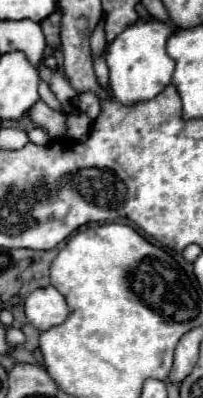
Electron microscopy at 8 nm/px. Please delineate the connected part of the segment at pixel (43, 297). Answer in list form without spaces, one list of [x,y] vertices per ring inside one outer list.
[[[45,287],[33,291],[25,299],[25,315],[29,323],[33,323],[39,331],[47,331],[51,327],[61,325],[67,319],[67,303],[63,295],[55,287]]]

